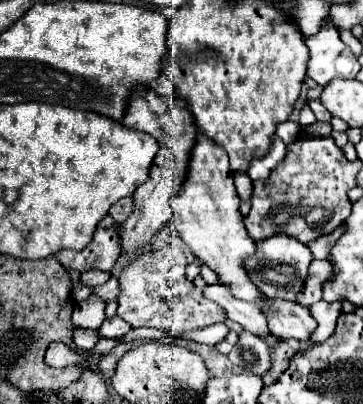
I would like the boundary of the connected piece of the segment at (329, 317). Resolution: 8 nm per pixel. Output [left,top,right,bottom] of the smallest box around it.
[302,298,346,352]

